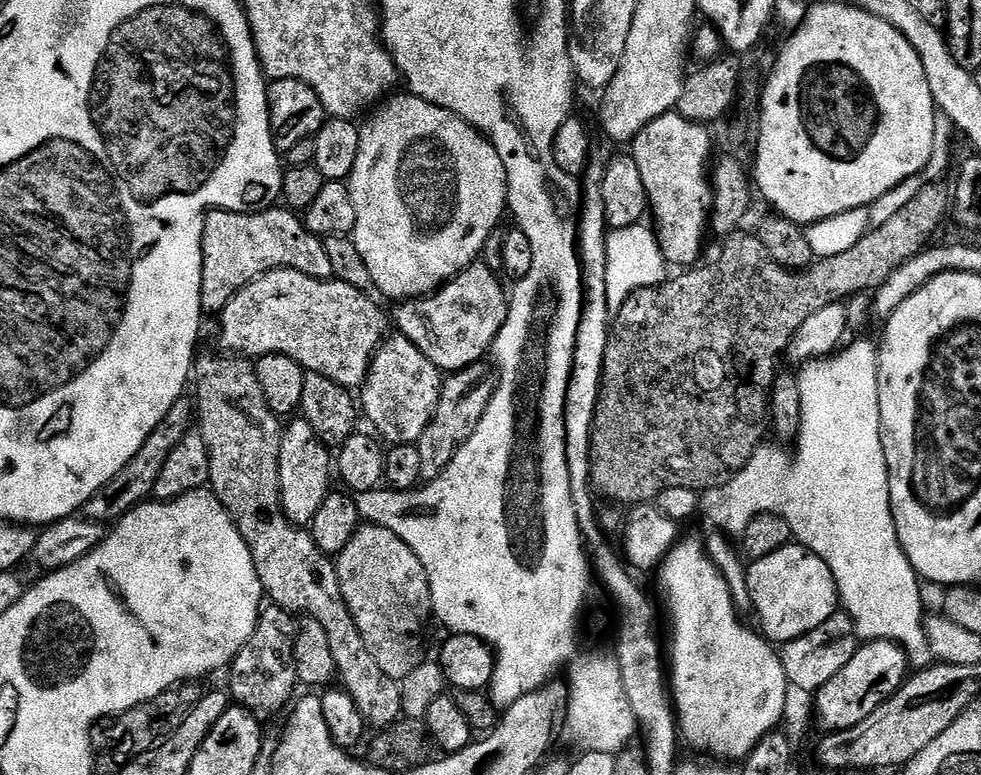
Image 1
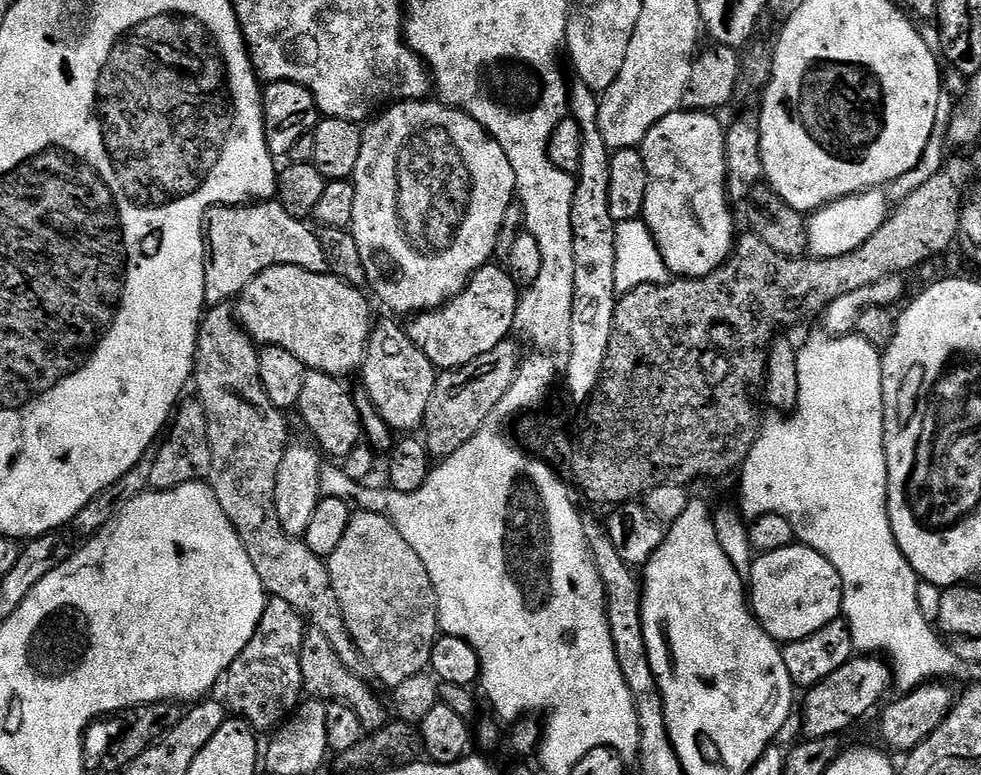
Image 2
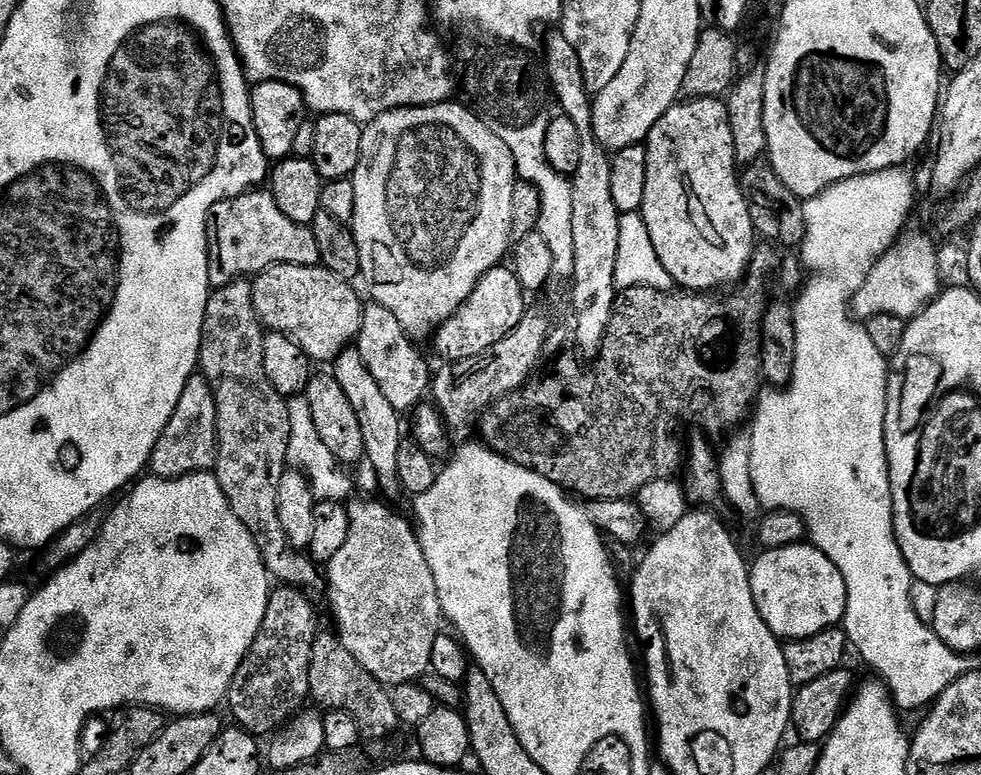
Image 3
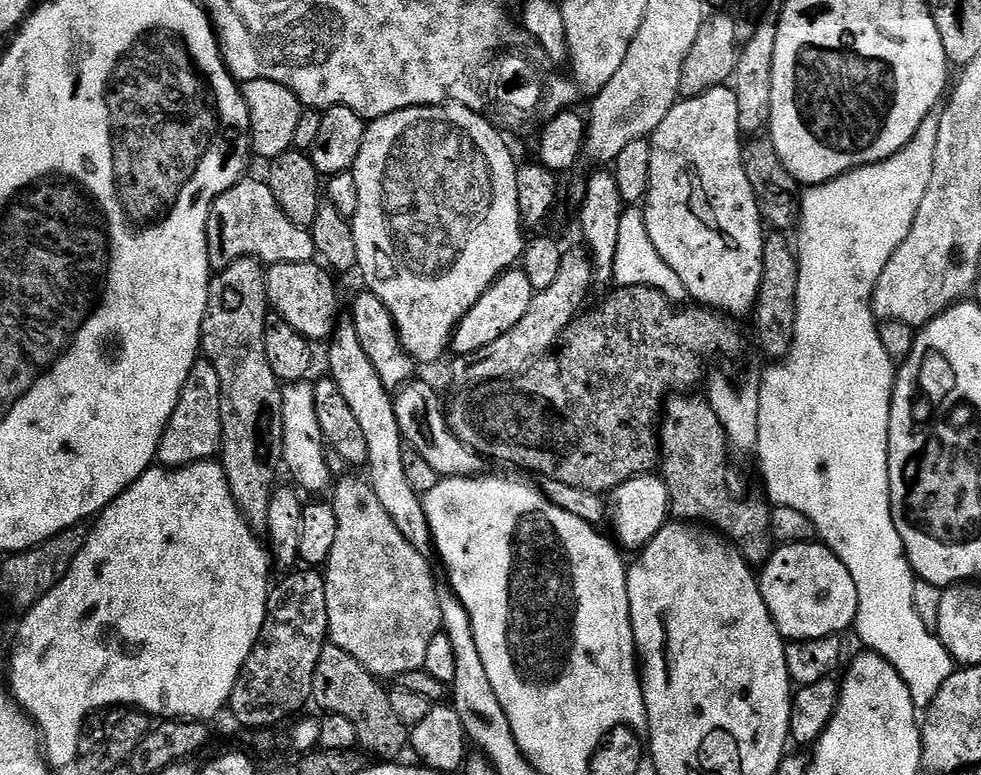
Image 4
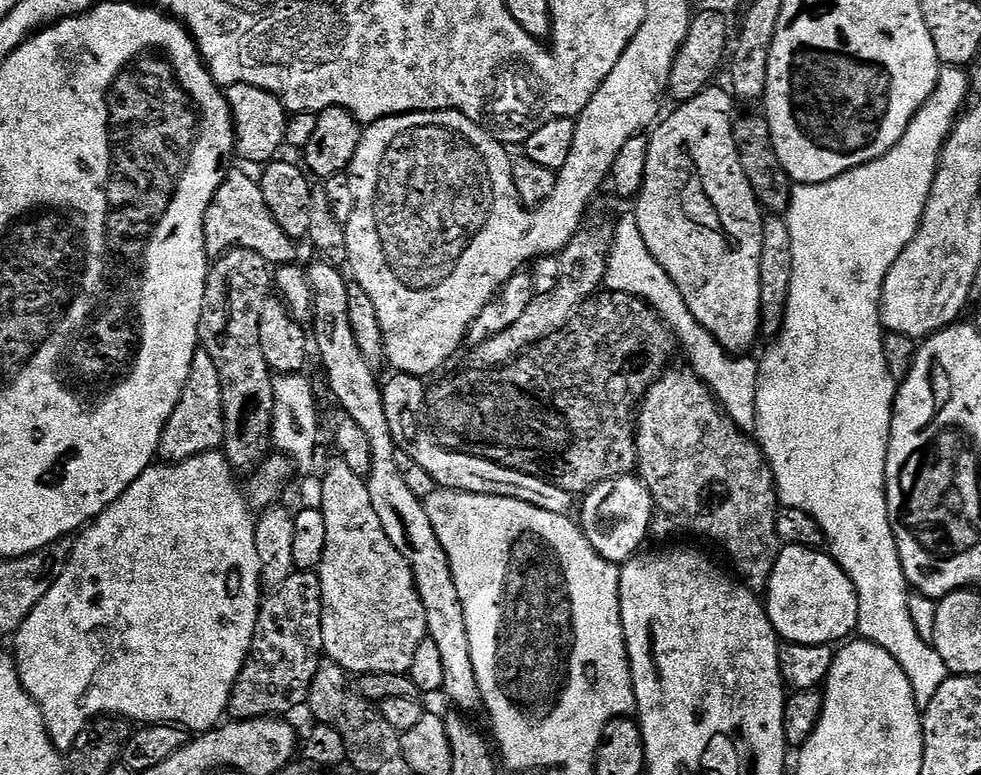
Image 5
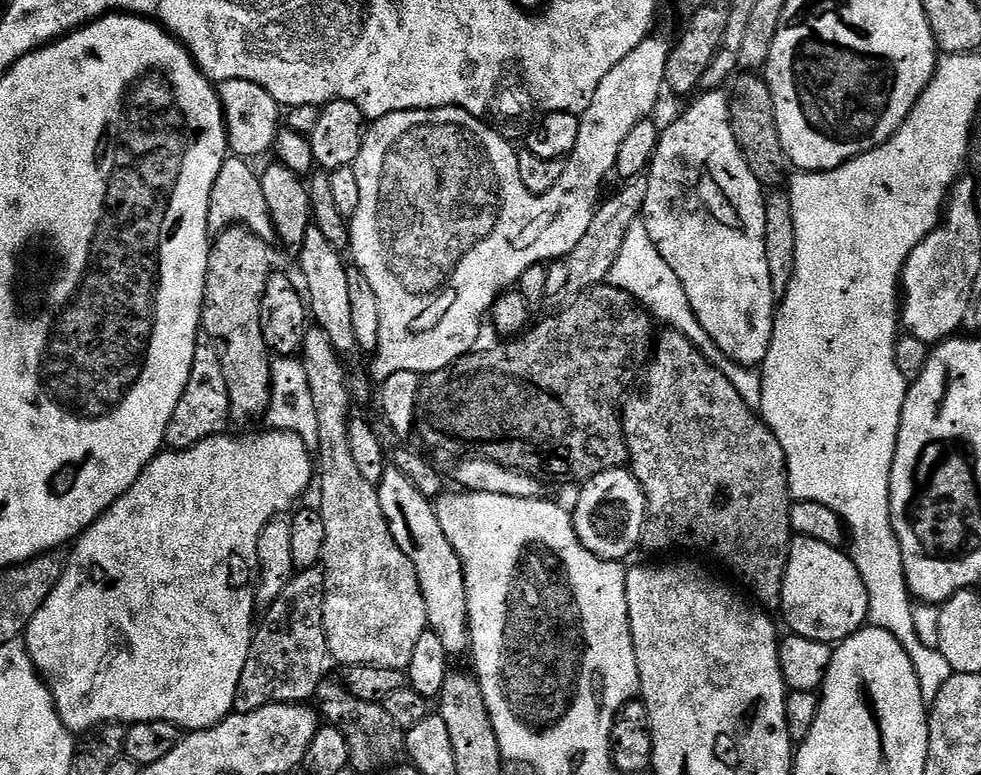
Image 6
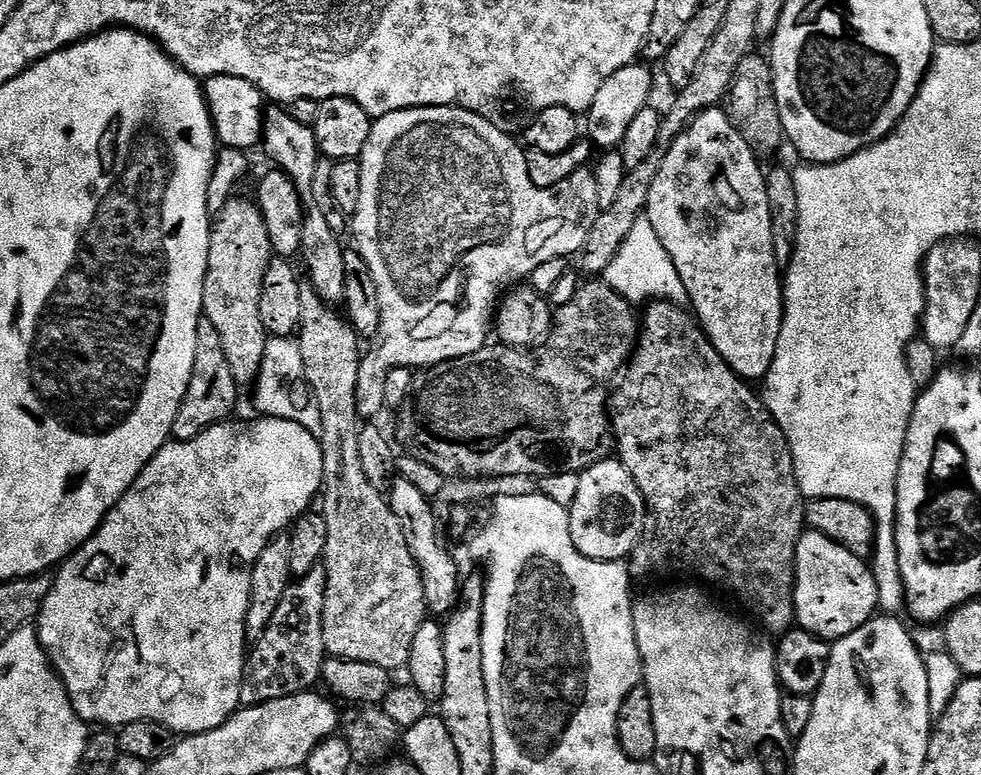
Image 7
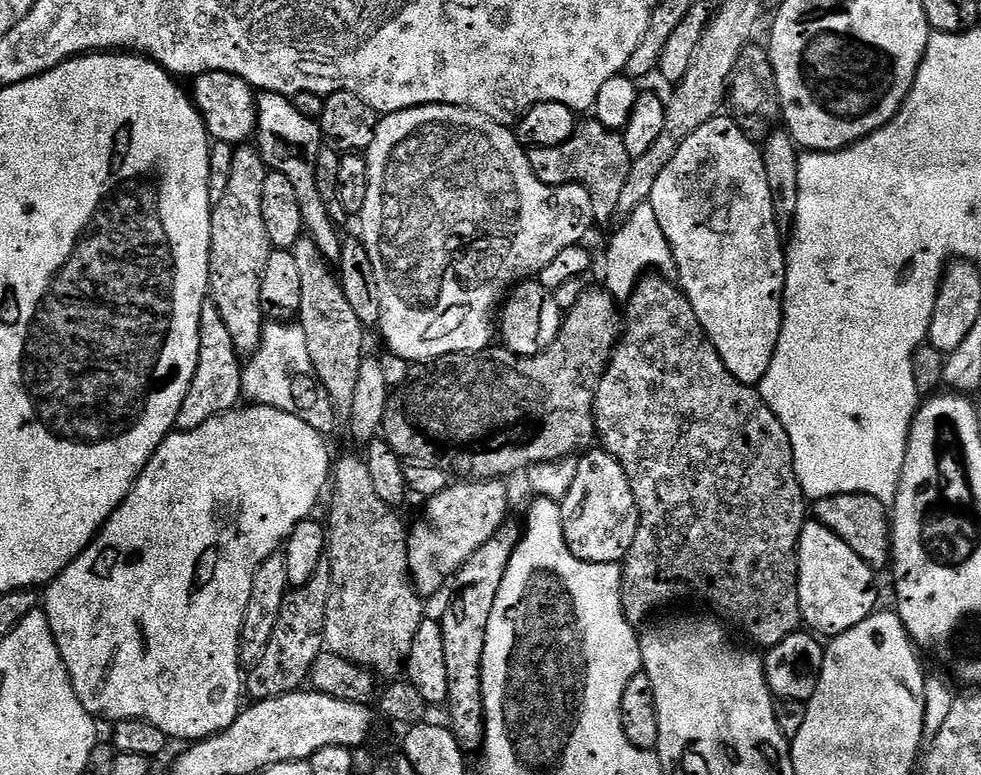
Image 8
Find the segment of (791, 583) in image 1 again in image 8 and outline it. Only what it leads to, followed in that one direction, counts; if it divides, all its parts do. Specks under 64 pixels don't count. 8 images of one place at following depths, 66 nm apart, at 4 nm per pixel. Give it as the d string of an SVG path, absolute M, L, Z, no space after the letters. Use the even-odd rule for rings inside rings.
M805 523L800 532L798 598L801 621L813 633L824 638L837 636L858 626L858 622L877 611L876 584L872 576L874 569L862 562L862 558L858 558L842 538L838 538L838 534L821 524Z

